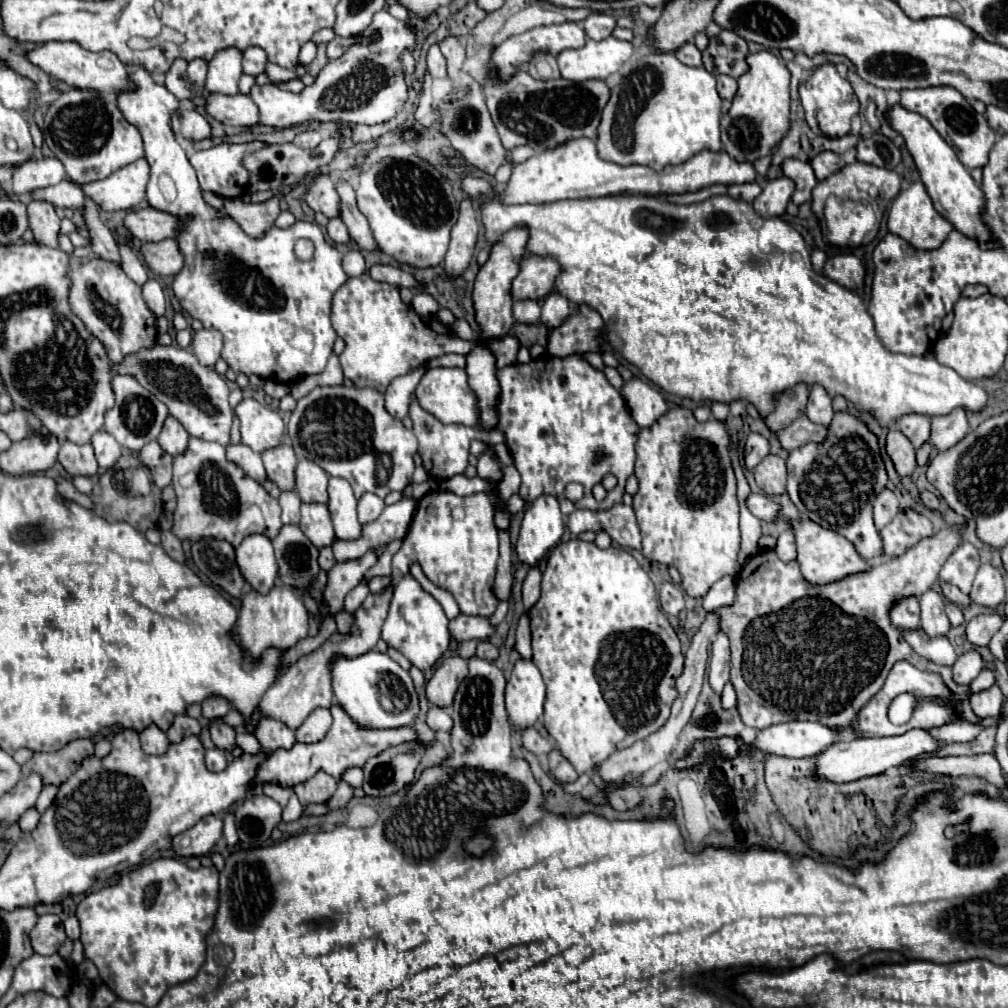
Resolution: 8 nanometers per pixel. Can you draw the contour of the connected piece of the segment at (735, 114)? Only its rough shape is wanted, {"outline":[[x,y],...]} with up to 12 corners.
{"outline":[[770,50],[748,70],[720,130],[756,162],[790,128],[790,72]]}

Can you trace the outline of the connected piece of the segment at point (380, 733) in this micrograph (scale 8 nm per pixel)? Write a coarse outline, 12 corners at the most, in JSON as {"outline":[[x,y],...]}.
{"outline":[[340,704],[316,744],[266,754],[250,788],[294,788],[416,740],[412,728],[358,726]]}

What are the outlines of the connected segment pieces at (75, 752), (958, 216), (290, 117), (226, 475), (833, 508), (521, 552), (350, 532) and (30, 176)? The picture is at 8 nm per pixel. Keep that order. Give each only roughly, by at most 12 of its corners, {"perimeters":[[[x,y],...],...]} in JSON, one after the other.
{"perimeters":[[[90,740],[60,752],[34,754],[22,766],[44,784],[60,786],[92,754]],[[888,106],[934,208],[992,248],[984,194],[924,116]],[[374,14],[314,84],[252,86],[262,124],[382,124],[414,24]],[[222,444],[174,458],[172,534],[238,548],[282,528],[278,500]],[[836,414],[828,440],[792,450],[800,514],[882,554],[872,500],[888,476],[864,422]],[[554,496],[536,498],[520,524],[518,560],[534,566],[564,534]],[[330,478],[328,510],[336,538],[358,540],[362,524],[346,480]],[[40,158],[16,168],[12,190],[26,196],[66,178],[58,158]]]}

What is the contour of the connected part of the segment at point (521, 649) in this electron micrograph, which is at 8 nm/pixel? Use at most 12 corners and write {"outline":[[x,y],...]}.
{"outline":[[522,616],[516,628],[516,652],[532,658],[530,650],[530,626]]}

